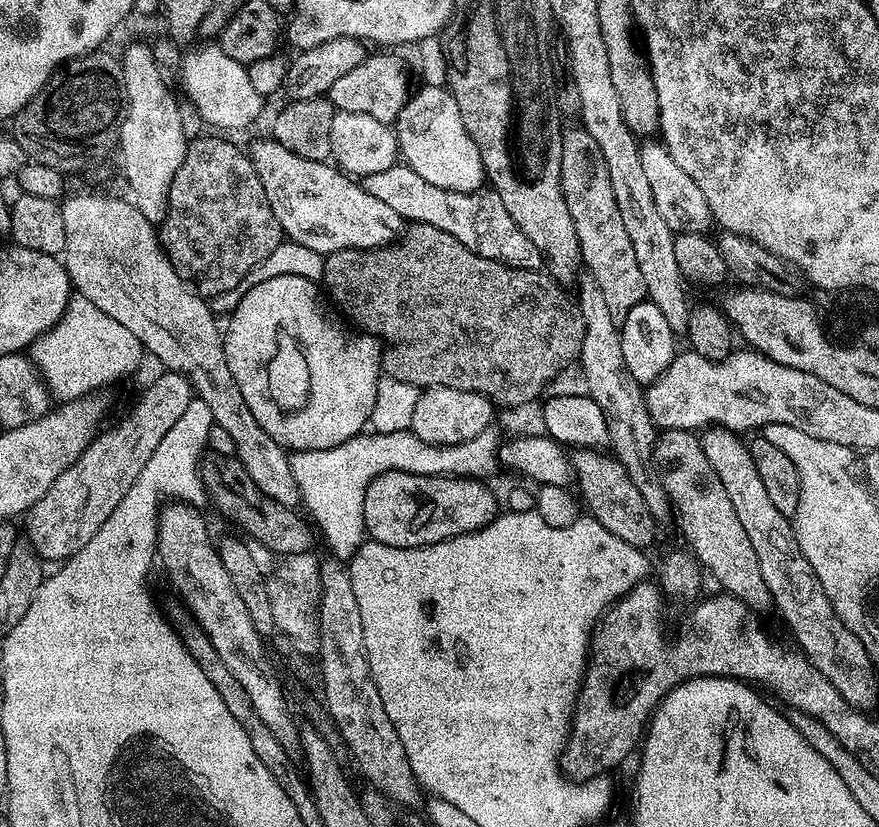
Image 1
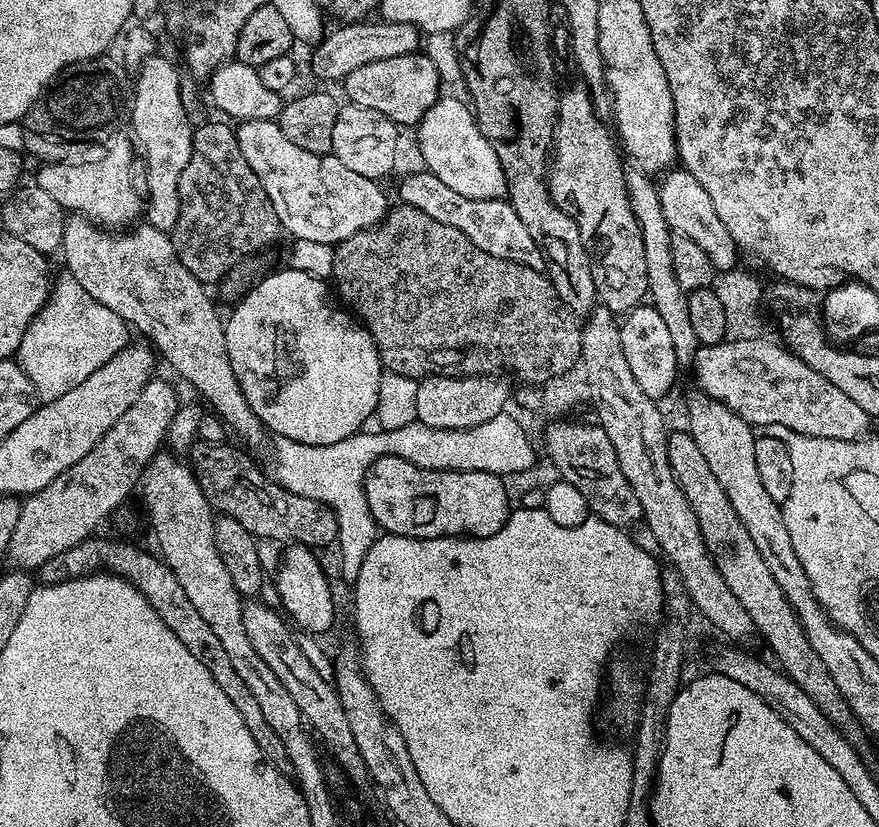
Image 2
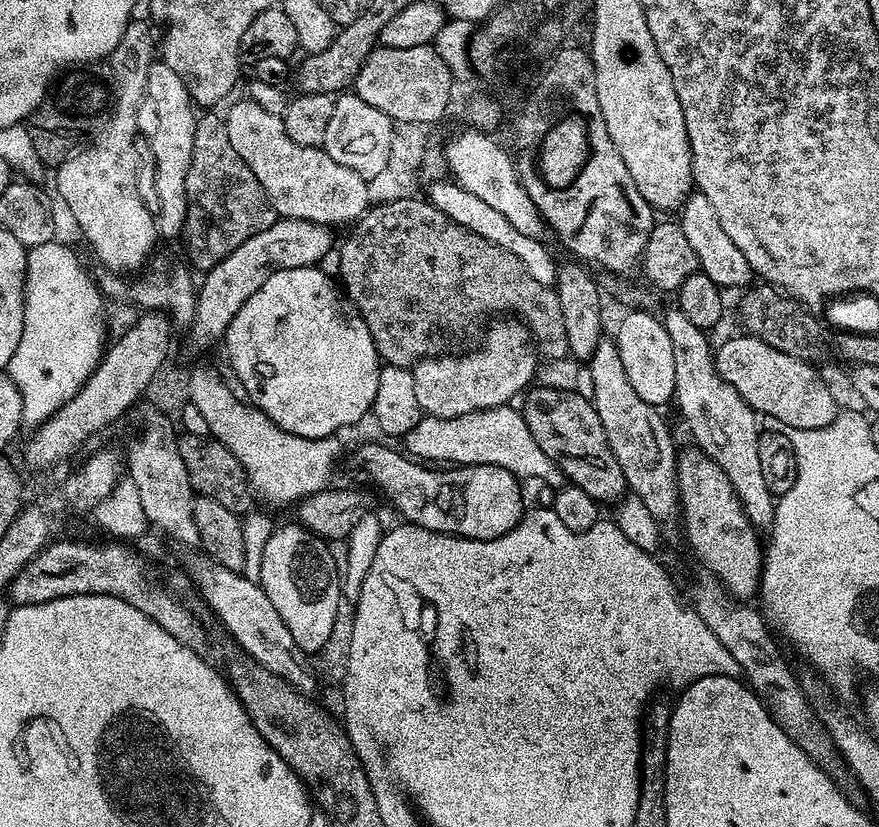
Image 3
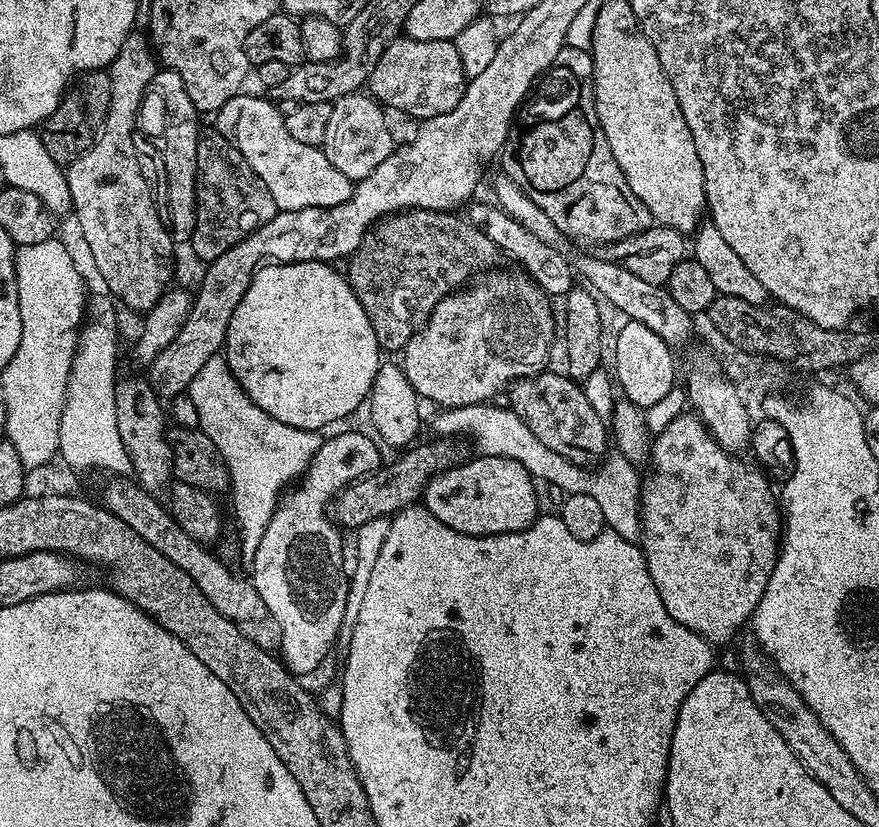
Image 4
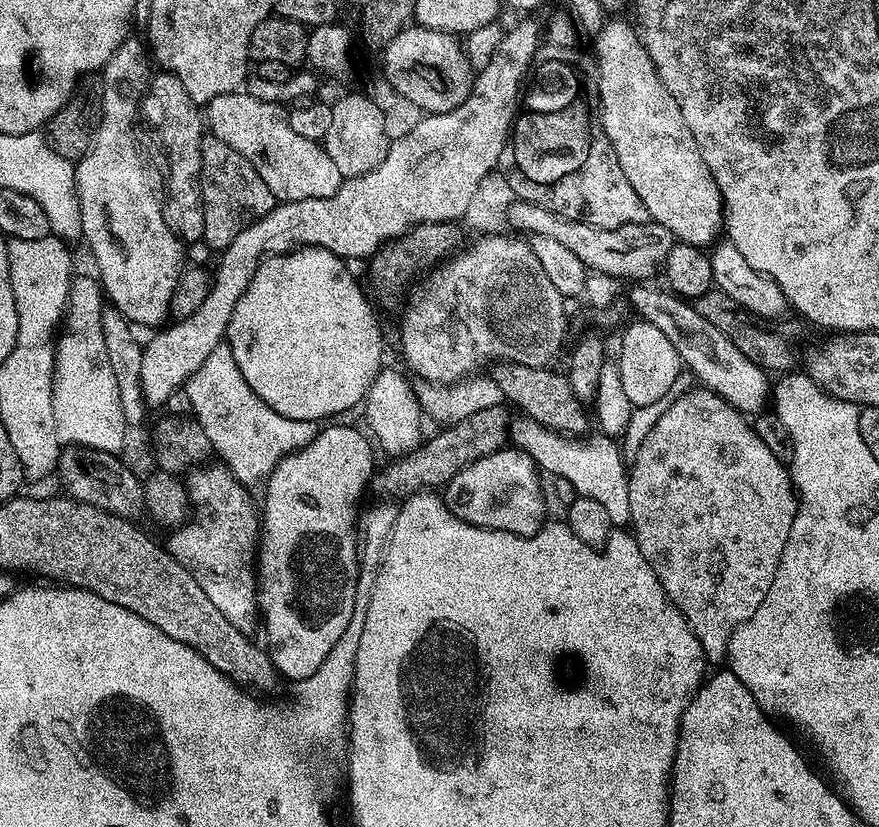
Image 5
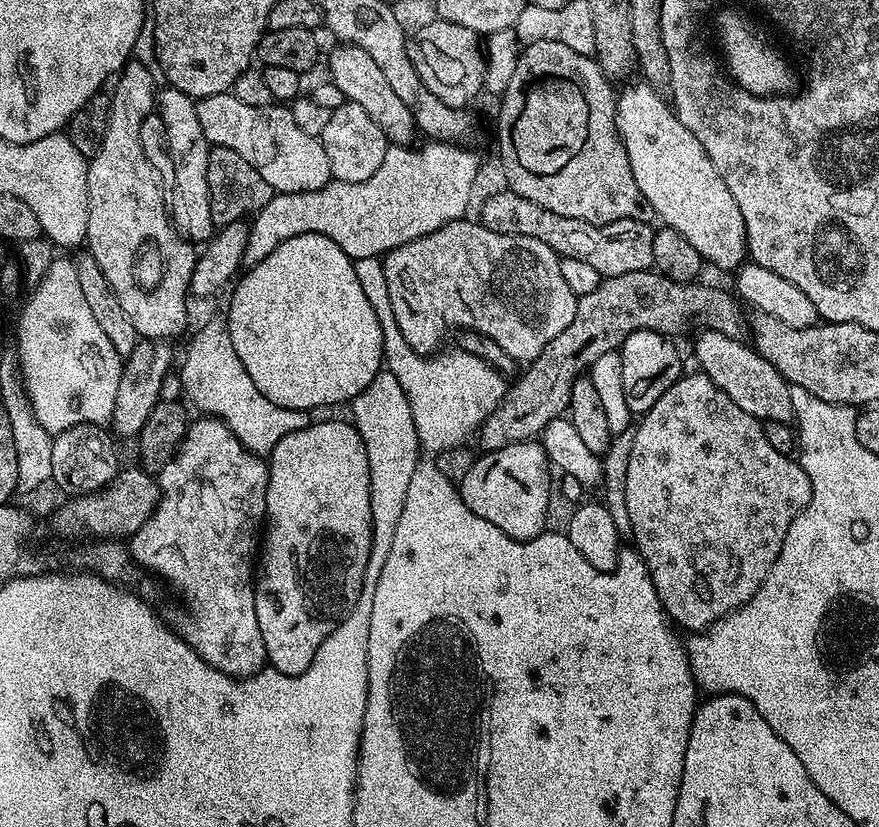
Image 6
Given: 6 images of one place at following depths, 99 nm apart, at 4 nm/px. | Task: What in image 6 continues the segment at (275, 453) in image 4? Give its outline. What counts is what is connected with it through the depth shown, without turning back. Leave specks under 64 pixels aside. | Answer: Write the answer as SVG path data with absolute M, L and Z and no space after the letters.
M223 315L206 321L193 336L178 375L185 397L192 400L200 409L198 411L230 426L231 432L249 452L259 456L271 453L268 446L268 398L251 381L238 354L234 354L228 322Z

